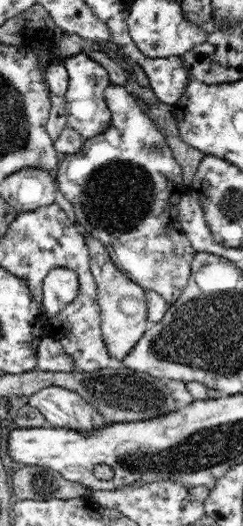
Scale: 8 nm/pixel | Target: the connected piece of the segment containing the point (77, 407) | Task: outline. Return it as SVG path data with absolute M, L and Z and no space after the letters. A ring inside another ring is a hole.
M51 385L32 394L24 402L38 409L53 428L92 432L106 424L98 411L67 386Z

